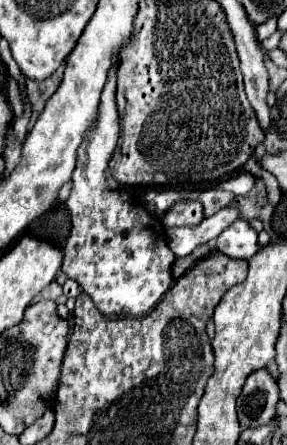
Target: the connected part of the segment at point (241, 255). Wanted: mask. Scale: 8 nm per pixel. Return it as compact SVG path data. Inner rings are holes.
M246 219L234 221L216 241L216 249L232 259L250 259L258 251L258 233Z

